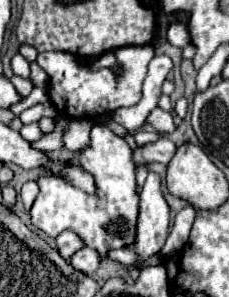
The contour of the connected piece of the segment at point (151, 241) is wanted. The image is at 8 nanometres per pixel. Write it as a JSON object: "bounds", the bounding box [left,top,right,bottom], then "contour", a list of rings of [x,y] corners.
{"bounds":[133,172,169,258],"contour":[[[149,172],[145,186],[141,190],[139,204],[139,222],[137,222],[137,240],[133,242],[133,250],[141,258],[149,258],[159,254],[169,234],[169,204],[161,192],[161,178],[155,172]]]}

